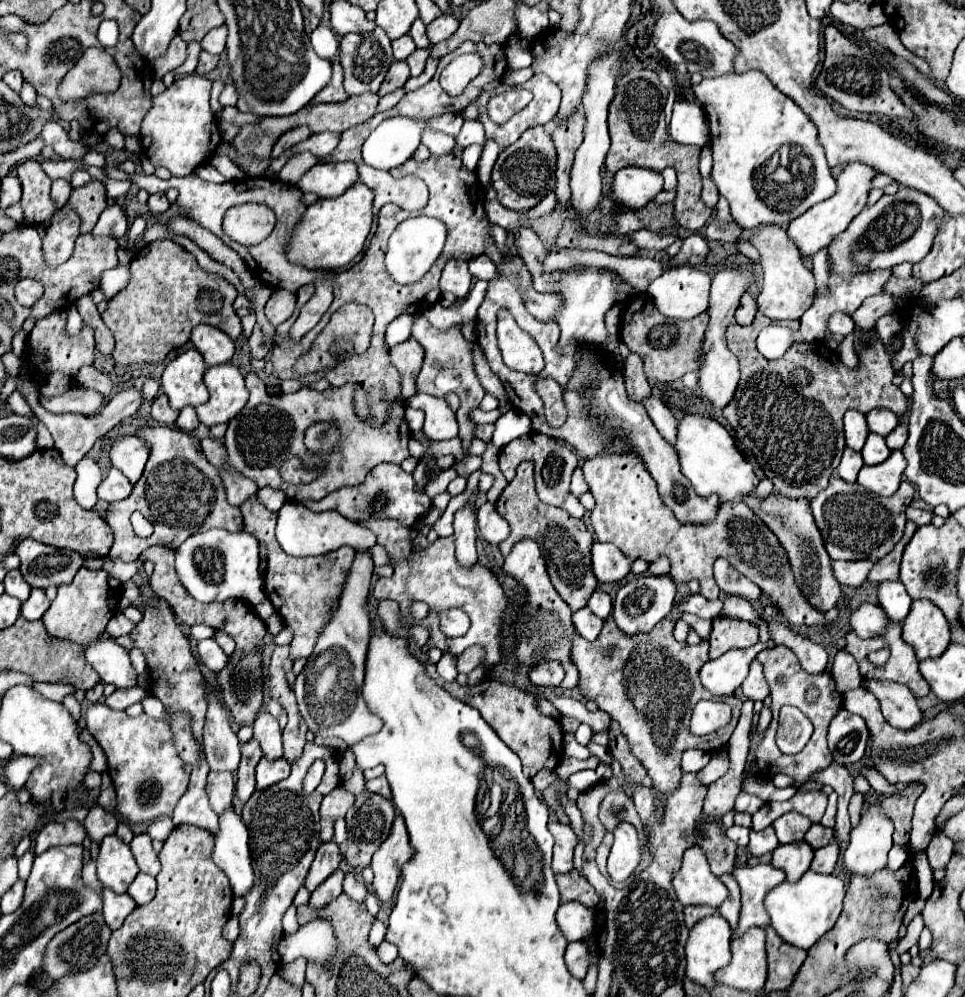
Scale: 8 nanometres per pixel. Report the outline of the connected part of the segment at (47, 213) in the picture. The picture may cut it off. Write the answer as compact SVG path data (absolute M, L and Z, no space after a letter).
M25 160L17 168L17 174L23 186L21 204L25 210L25 220L29 225L49 221L49 218L57 212L49 196L51 178L41 170L41 164L37 160Z

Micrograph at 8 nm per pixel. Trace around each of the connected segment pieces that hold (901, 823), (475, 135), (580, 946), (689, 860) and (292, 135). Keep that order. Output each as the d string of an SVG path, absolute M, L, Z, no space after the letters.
M913 784L911 788L905 788L903 796L889 796L879 802L883 808L883 814L893 820L895 826L895 842L908 845L909 832L911 832L911 818L913 818L913 806L919 794L923 792L921 784Z
M465 120L463 128L461 128L459 134L455 137L455 141L461 148L467 148L471 144L485 146L485 132L483 132L481 122L477 122L477 120Z
M571 942L567 946L567 952L565 952L565 962L567 962L567 968L569 972L583 980L585 974L587 974L587 968L589 968L589 950L583 942Z
M687 848L683 866L673 878L673 888L683 906L711 906L719 908L729 892L725 884L709 870L707 856L703 856L701 848Z
M299 126L299 128L293 128L293 130L285 132L285 134L277 140L277 144L273 146L271 158L277 158L277 156L283 154L287 148L291 148L293 144L297 144L297 142L301 142L301 140L305 140L305 138L309 138L309 136L311 136L311 130L305 128L305 126Z

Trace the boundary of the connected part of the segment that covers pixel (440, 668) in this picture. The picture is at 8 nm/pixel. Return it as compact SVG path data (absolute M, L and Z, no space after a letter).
M443 654L441 660L437 662L437 674L447 680L447 682L453 682L455 676L457 676L457 668L455 668L455 656L451 654Z

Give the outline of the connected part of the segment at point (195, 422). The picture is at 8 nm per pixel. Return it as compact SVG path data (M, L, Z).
M191 406L183 408L183 410L179 412L179 418L177 418L175 424L177 424L177 428L183 430L183 432L193 432L193 430L199 426L199 418L197 418L195 408L191 408Z

